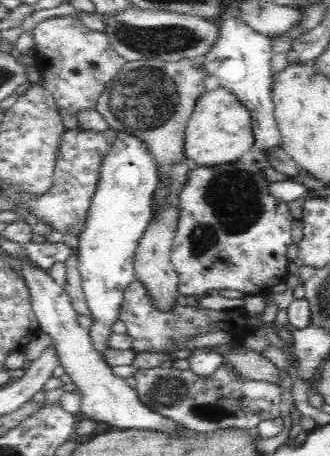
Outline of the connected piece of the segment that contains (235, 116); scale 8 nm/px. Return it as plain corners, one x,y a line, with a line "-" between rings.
224,86
216,89
205,90
197,97
193,105
186,129
183,151
186,152
186,160
192,165
214,165
224,162
233,162
242,157
244,153
250,153
256,139
252,131
252,112
246,104
238,100
238,96

